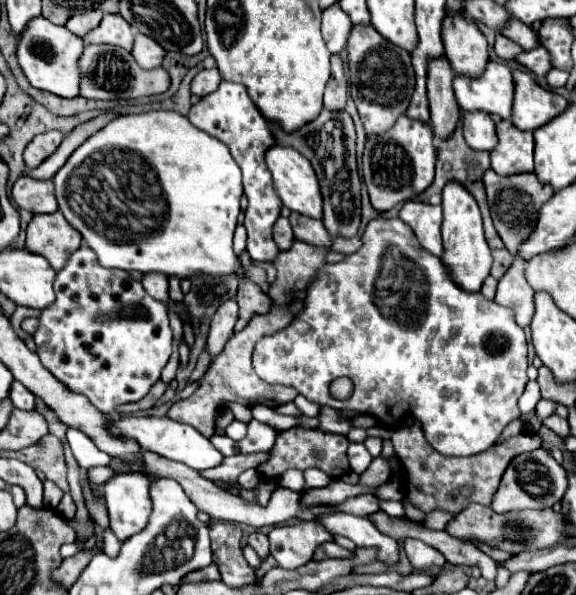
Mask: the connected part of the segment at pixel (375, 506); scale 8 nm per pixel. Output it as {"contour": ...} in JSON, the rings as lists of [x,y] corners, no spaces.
{"contour":[[[361,494],[361,496],[347,498],[343,504],[329,506],[329,508],[343,510],[343,512],[349,512],[349,514],[355,514],[355,516],[369,516],[369,514],[379,510],[379,498],[375,494]]]}

